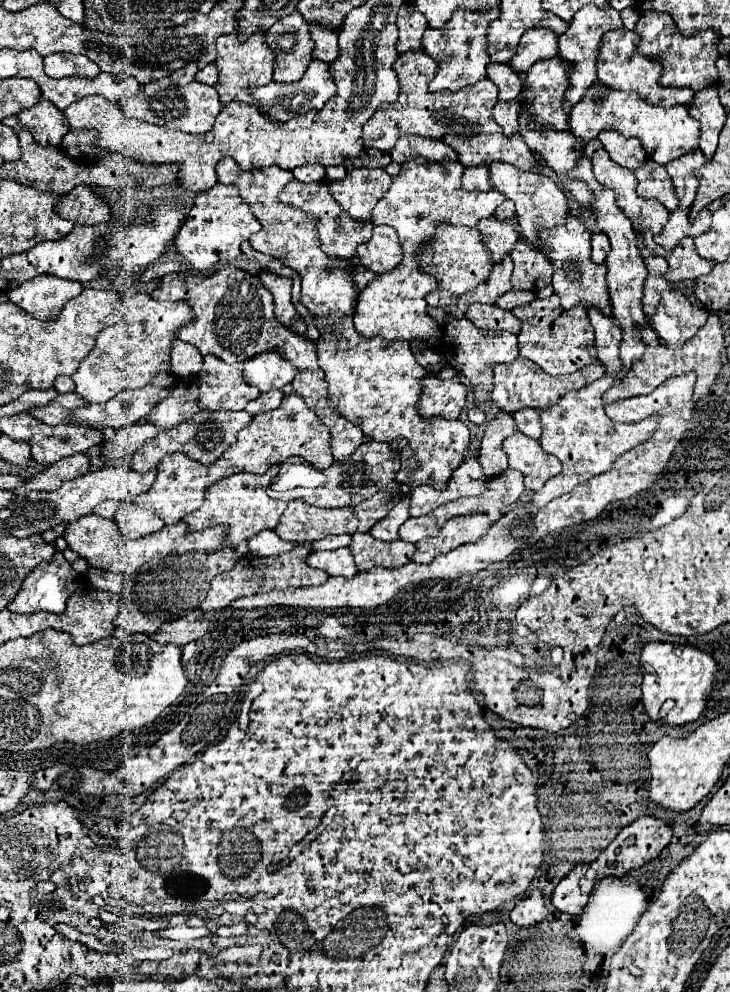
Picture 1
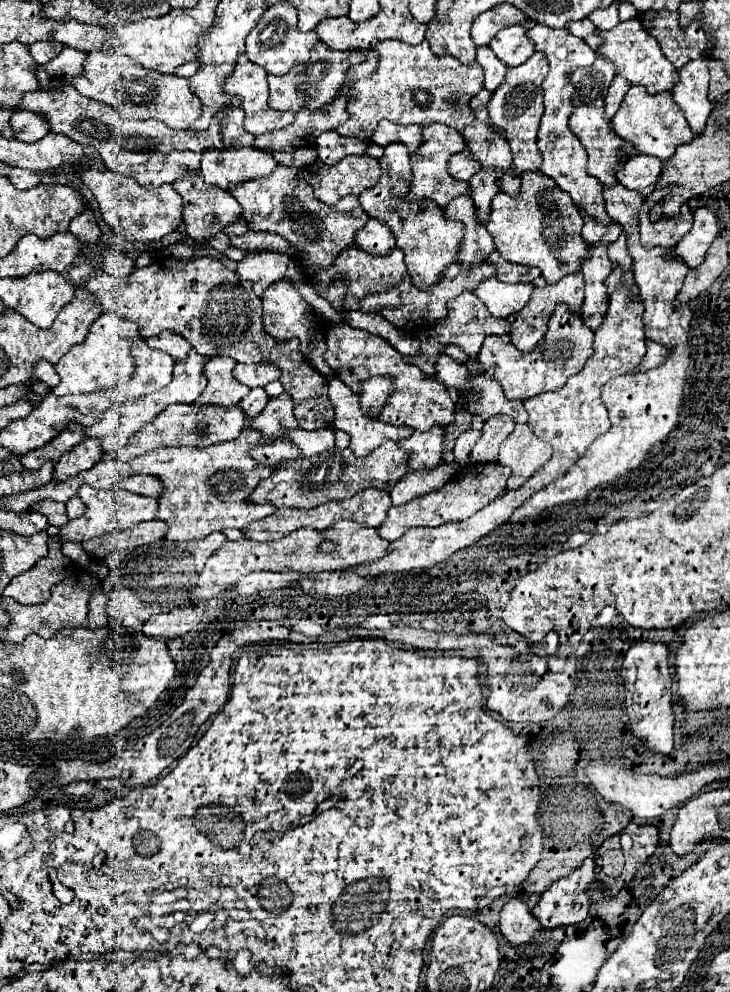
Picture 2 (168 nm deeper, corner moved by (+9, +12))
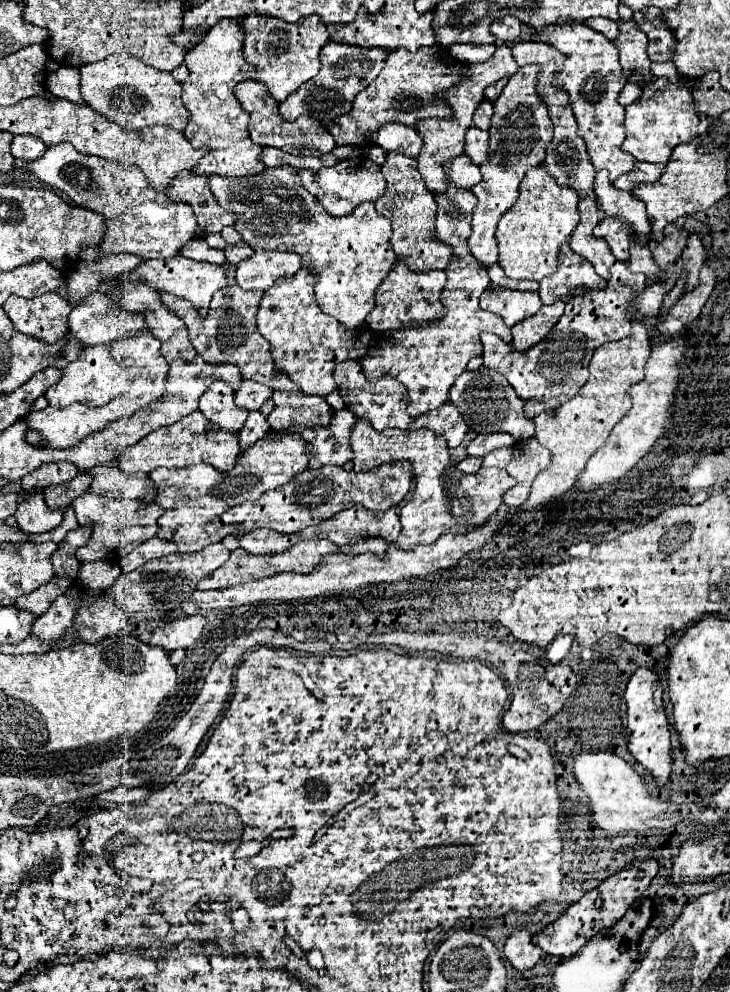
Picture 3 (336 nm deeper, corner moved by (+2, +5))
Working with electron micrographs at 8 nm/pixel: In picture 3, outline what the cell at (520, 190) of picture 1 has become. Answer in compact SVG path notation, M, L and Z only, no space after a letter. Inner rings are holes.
M469 128L465 136L465 154L471 158L473 164L481 164L487 160L489 148L489 134L479 128Z

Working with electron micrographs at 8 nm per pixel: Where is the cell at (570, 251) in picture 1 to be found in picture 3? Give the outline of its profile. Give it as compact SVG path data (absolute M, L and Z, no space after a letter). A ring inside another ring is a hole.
M543 166L531 168L525 174L525 178L521 180L517 202L501 216L501 220L497 222L497 230L495 230L495 238L497 238L497 246L499 246L499 264L505 272L505 276L509 276L513 280L537 280L537 282L541 282L541 278L553 274L557 270L559 246L569 242L569 234L575 230L577 224L579 224L577 192L573 192L573 188L559 186Z

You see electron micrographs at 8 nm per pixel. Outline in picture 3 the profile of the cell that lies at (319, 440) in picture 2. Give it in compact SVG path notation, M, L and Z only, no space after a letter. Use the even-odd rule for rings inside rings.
M269 432L263 440L251 446L245 454L241 454L237 466L231 472L219 472L209 464L197 464L191 468L157 468L149 478L157 486L155 504L159 504L165 514L159 518L159 538L175 542L179 552L199 552L207 544L221 542L227 534L235 534L235 526L219 526L213 534L207 534L203 528L209 520L219 518L225 510L235 504L247 500L259 500L263 492L271 488L279 488L293 480L299 472L307 470L309 454L307 446L297 434L283 434Z

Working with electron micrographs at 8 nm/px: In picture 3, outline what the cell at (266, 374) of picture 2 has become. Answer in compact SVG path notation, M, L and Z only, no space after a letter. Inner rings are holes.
M243 380L239 392L235 392L235 404L247 412L253 412L259 410L271 398L271 394L273 390L269 386L263 386L253 380Z

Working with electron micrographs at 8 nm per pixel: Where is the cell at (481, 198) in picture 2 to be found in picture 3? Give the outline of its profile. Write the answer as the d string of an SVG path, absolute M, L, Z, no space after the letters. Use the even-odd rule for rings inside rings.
M525 66L519 68L513 78L509 78L507 86L503 88L499 100L493 104L495 114L491 118L489 128L489 162L483 162L481 174L483 180L471 188L477 198L473 222L471 222L471 236L469 236L469 252L481 266L493 266L497 262L497 240L493 236L497 222L505 210L509 210L519 194L519 182L527 174L529 168L541 166L545 158L545 148L553 138L553 124L549 120L547 108L541 102L535 84L537 84L539 66Z

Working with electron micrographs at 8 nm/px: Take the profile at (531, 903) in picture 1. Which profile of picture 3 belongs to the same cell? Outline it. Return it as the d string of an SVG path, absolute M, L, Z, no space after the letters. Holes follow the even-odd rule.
M515 930L507 942L505 942L505 950L503 950L505 958L509 960L509 964L519 970L531 970L539 960L541 960L541 950L531 942L531 934L525 930Z

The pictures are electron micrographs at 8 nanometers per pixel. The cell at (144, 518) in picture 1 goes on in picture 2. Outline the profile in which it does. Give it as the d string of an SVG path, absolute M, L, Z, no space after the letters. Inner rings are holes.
M82 485L78 491L78 497L86 503L88 511L78 519L70 519L60 529L58 535L62 541L84 541L84 539L100 537L100 535L106 535L112 531L122 531L122 529L128 529L140 521L154 519L156 509L158 509L158 499L136 495L136 493L130 493L124 489L94 489L94 487Z

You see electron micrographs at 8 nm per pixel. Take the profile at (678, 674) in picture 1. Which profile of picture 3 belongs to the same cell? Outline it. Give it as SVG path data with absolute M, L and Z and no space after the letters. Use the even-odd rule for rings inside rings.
M639 668L625 690L627 700L627 730L629 730L629 752L633 758L651 772L657 786L663 786L671 774L671 744L669 744L669 722L663 708L663 690L659 686L657 674L647 668Z

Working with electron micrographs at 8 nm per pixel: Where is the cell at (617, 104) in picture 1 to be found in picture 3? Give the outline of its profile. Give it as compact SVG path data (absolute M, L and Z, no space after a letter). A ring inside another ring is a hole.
M658 77L643 88L639 100L627 106L624 124L627 126L627 138L623 142L623 150L629 152L635 160L667 164L673 148L681 142L691 142L697 136L699 116L693 110L691 88L685 84L673 84L667 78Z

